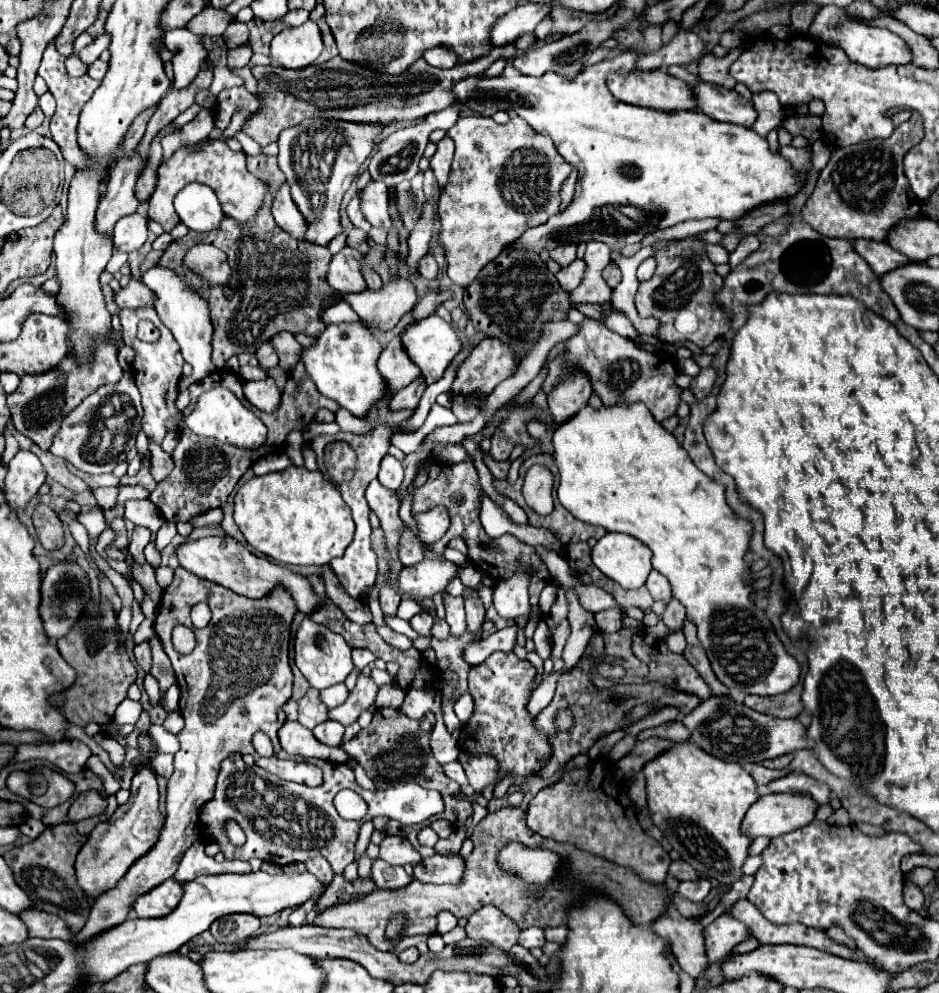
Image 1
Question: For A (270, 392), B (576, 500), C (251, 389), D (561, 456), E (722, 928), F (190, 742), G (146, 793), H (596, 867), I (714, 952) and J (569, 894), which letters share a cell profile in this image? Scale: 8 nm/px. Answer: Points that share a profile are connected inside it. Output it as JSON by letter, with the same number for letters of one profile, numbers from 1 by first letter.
{"A":1,"B":2,"C":1,"D":2,"E":3,"F":4,"G":5,"H":6,"I":3,"J":6}

